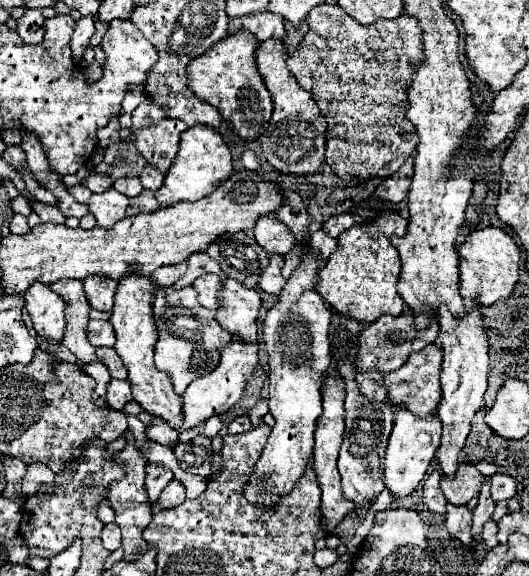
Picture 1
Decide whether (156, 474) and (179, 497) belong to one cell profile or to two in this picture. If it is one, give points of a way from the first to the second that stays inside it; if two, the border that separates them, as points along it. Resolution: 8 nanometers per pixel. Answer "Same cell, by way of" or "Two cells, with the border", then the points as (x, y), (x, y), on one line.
Two cells, with the border (155, 505), (162, 495), (163, 489), (170, 482), (173, 482), (174, 479)

